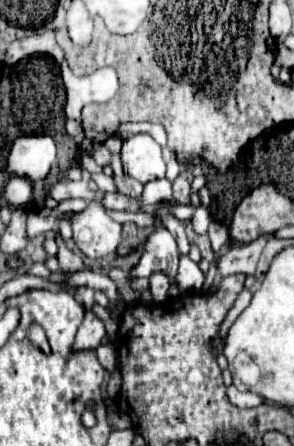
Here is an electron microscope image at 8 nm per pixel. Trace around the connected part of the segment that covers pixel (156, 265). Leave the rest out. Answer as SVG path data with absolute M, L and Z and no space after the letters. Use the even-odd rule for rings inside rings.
M157 227L145 241L143 257L139 265L131 271L131 277L151 277L153 273L161 271L171 279L171 285L177 285L177 267L179 251L175 237L165 227Z

